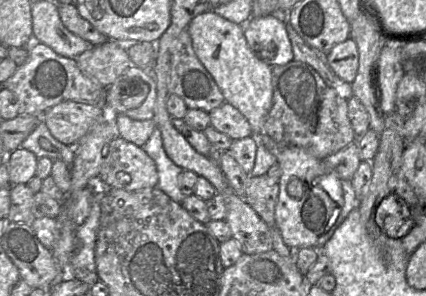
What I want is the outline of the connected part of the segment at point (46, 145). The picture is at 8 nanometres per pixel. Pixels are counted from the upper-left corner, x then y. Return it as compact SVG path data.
M43 120L20 147L33 152L37 158L49 157L52 160L62 160L68 167L71 167L74 161L74 146L63 144L54 138Z

